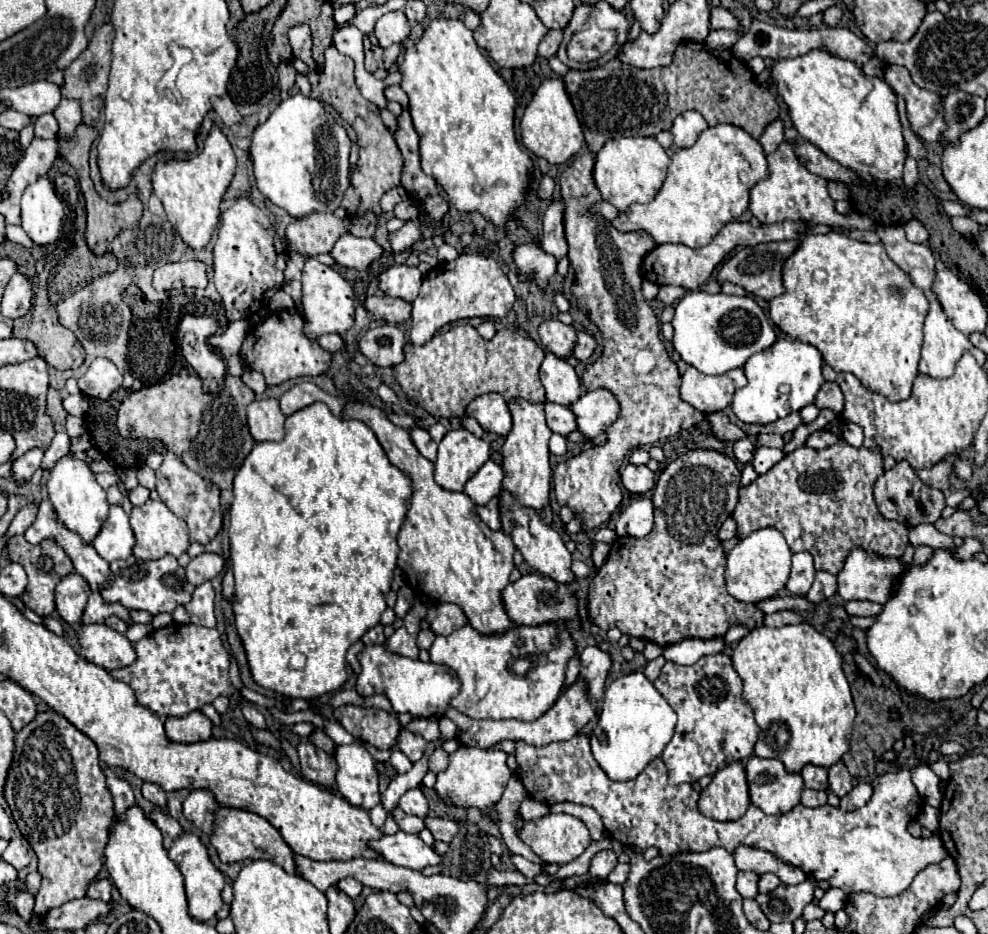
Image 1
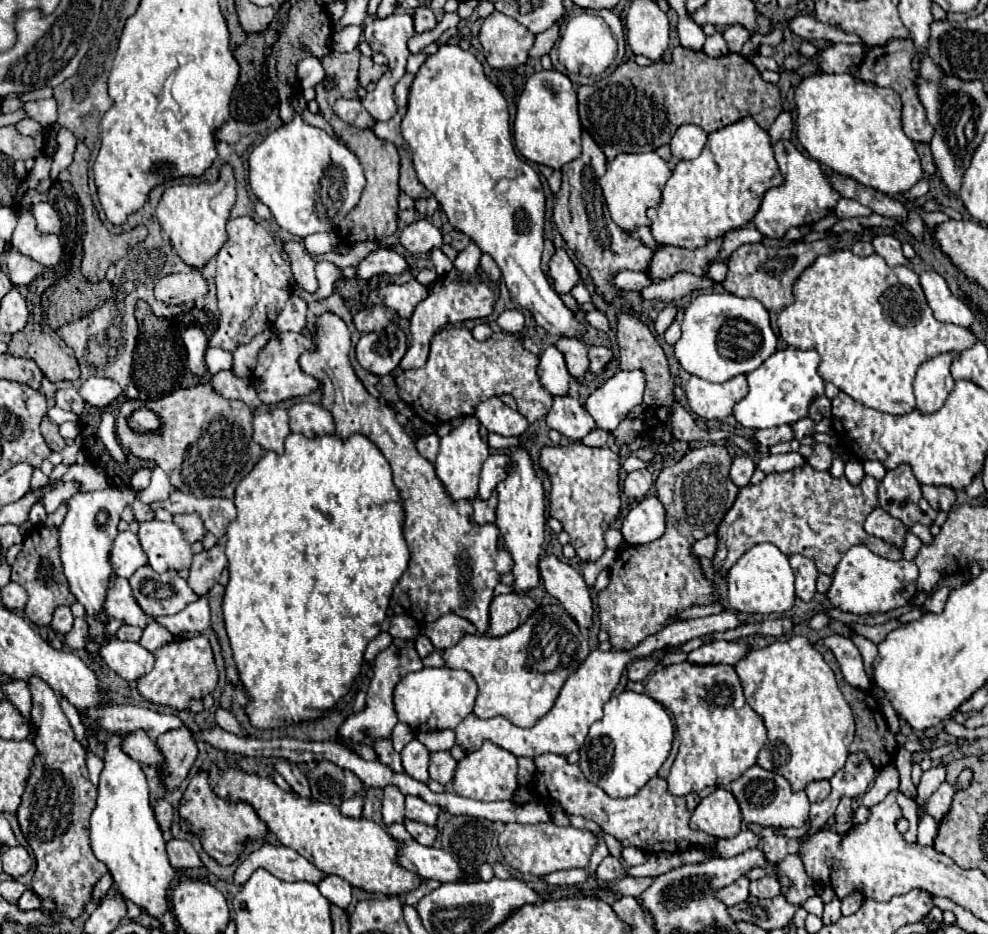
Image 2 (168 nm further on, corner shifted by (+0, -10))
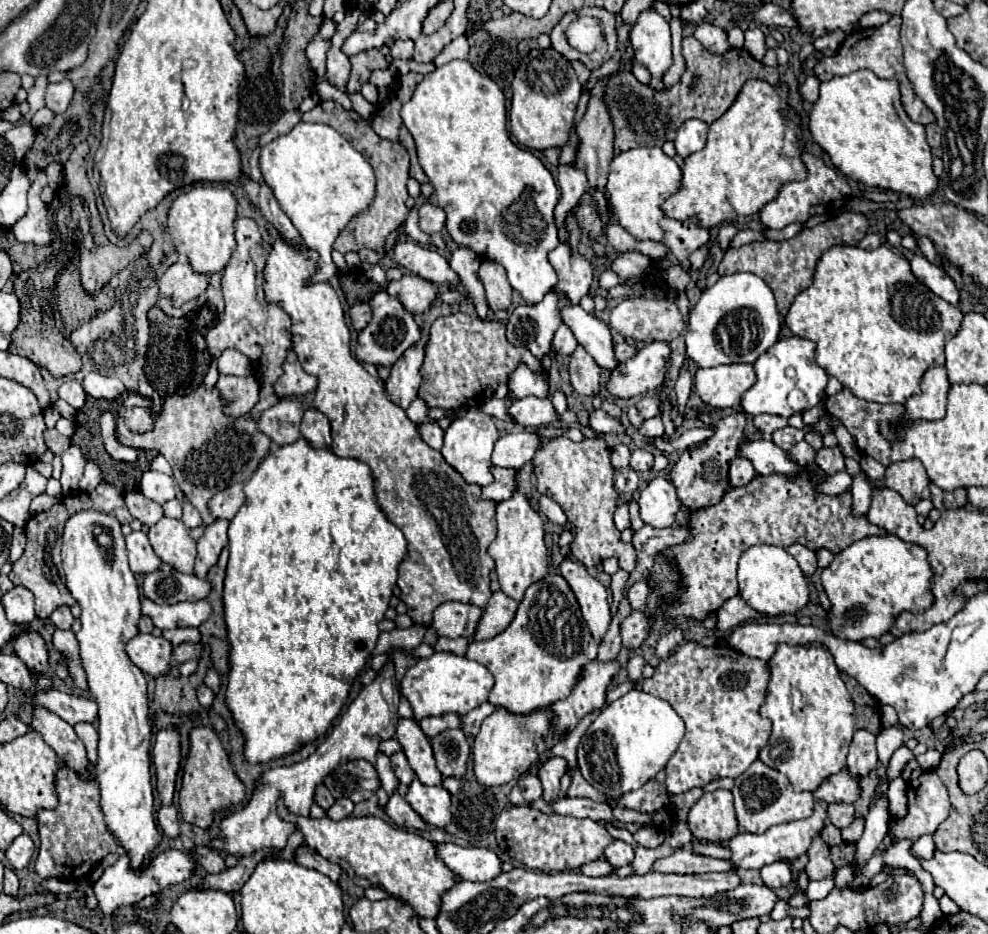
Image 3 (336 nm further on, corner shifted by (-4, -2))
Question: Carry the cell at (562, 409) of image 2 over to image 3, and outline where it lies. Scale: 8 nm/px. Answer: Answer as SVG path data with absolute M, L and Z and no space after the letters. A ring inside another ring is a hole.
M604 410L590 412L590 426L596 434L624 434L626 432L620 418L614 418L614 416L606 414Z

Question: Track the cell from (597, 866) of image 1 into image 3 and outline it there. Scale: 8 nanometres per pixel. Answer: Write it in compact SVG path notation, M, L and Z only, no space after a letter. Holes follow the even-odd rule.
M614 840L606 852L604 852L606 860L614 866L614 868L620 868L620 866L626 866L626 864L632 864L634 860L634 848L622 840Z

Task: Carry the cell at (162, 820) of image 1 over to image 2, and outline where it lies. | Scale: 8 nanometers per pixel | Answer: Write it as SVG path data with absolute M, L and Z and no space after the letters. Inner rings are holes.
M168 840L166 842L166 852L168 852L168 860L170 864L178 870L178 868L192 868L198 870L202 866L194 846L188 840Z

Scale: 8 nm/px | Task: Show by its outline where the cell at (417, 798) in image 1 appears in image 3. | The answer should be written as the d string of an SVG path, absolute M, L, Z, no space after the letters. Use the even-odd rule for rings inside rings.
M418 778L412 780L406 792L408 804L420 818L436 828L444 828L452 820L450 794L442 786L424 786Z

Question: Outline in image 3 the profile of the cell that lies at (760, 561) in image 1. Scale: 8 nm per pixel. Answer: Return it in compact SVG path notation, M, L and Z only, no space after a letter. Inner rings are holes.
M752 546L740 556L738 564L738 582L740 582L740 596L752 606L756 612L768 616L780 614L794 614L808 604L808 582L804 572L800 570L798 562L778 546Z

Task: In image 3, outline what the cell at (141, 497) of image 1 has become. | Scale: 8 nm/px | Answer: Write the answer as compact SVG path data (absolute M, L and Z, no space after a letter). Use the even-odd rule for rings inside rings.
M232 484L226 490L218 492L212 500L210 500L210 512L214 518L226 518L232 520L234 514L240 510L240 506L244 504L244 486L242 484Z

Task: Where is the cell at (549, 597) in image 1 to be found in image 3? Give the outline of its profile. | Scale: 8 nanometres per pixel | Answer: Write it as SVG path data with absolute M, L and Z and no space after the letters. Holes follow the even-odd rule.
M502 590L494 592L488 606L484 608L480 626L476 628L476 634L474 634L474 640L488 640L488 638L494 638L496 634L500 634L502 630L506 630L516 614L516 608L518 608L518 604L512 598L508 598Z

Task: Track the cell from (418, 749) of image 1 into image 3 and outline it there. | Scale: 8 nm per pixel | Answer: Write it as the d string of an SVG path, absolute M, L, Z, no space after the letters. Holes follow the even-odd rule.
M398 718L398 730L396 738L404 748L404 754L416 772L418 780L422 784L430 786L440 786L442 784L442 774L436 768L436 760L432 754L432 746L428 736L422 732L422 728L410 720L410 718Z

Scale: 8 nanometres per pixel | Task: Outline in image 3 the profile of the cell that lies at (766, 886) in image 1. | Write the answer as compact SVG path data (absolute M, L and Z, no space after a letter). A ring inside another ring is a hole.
M774 862L774 864L768 864L760 870L762 874L762 880L768 888L778 888L778 886L788 886L792 882L792 872L790 868L784 864L784 862Z

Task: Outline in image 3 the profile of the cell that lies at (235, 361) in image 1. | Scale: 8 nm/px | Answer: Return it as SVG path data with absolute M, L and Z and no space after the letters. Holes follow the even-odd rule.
M220 376L216 390L224 400L224 414L240 418L246 416L258 402L260 386L254 376Z

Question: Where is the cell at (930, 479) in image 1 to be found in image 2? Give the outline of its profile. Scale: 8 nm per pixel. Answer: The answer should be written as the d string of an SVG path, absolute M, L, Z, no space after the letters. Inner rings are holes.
M938 486L936 490L938 490L938 496L940 496L940 508L942 510L950 510L952 504L954 504L954 500L956 500L954 490L948 488L948 486Z

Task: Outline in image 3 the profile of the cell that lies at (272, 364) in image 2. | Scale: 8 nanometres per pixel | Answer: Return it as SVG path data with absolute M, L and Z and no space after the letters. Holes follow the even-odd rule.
M294 350L288 352L288 358L286 358L282 368L284 368L284 374L274 384L274 390L280 398L302 396L302 394L308 394L316 388L316 378L304 372L304 368L300 366Z

